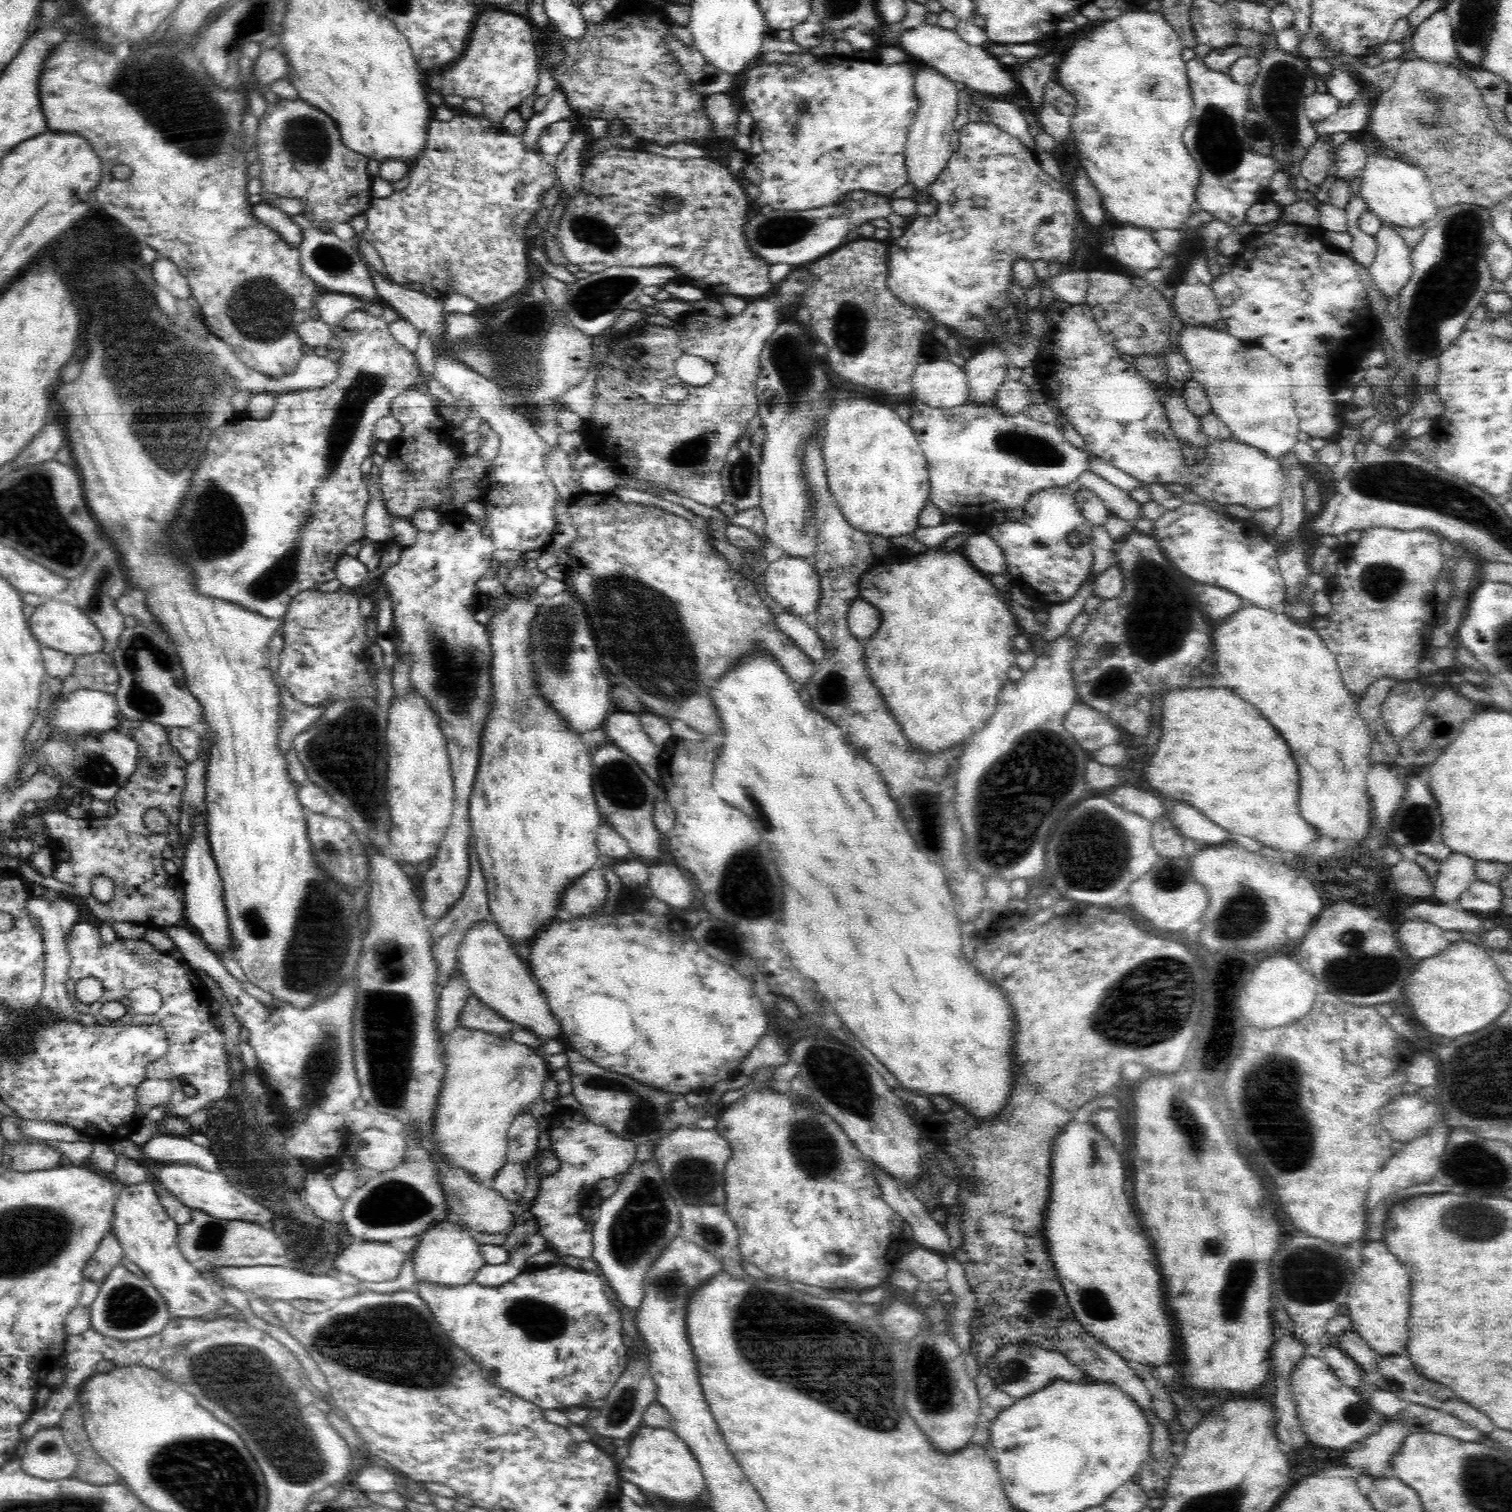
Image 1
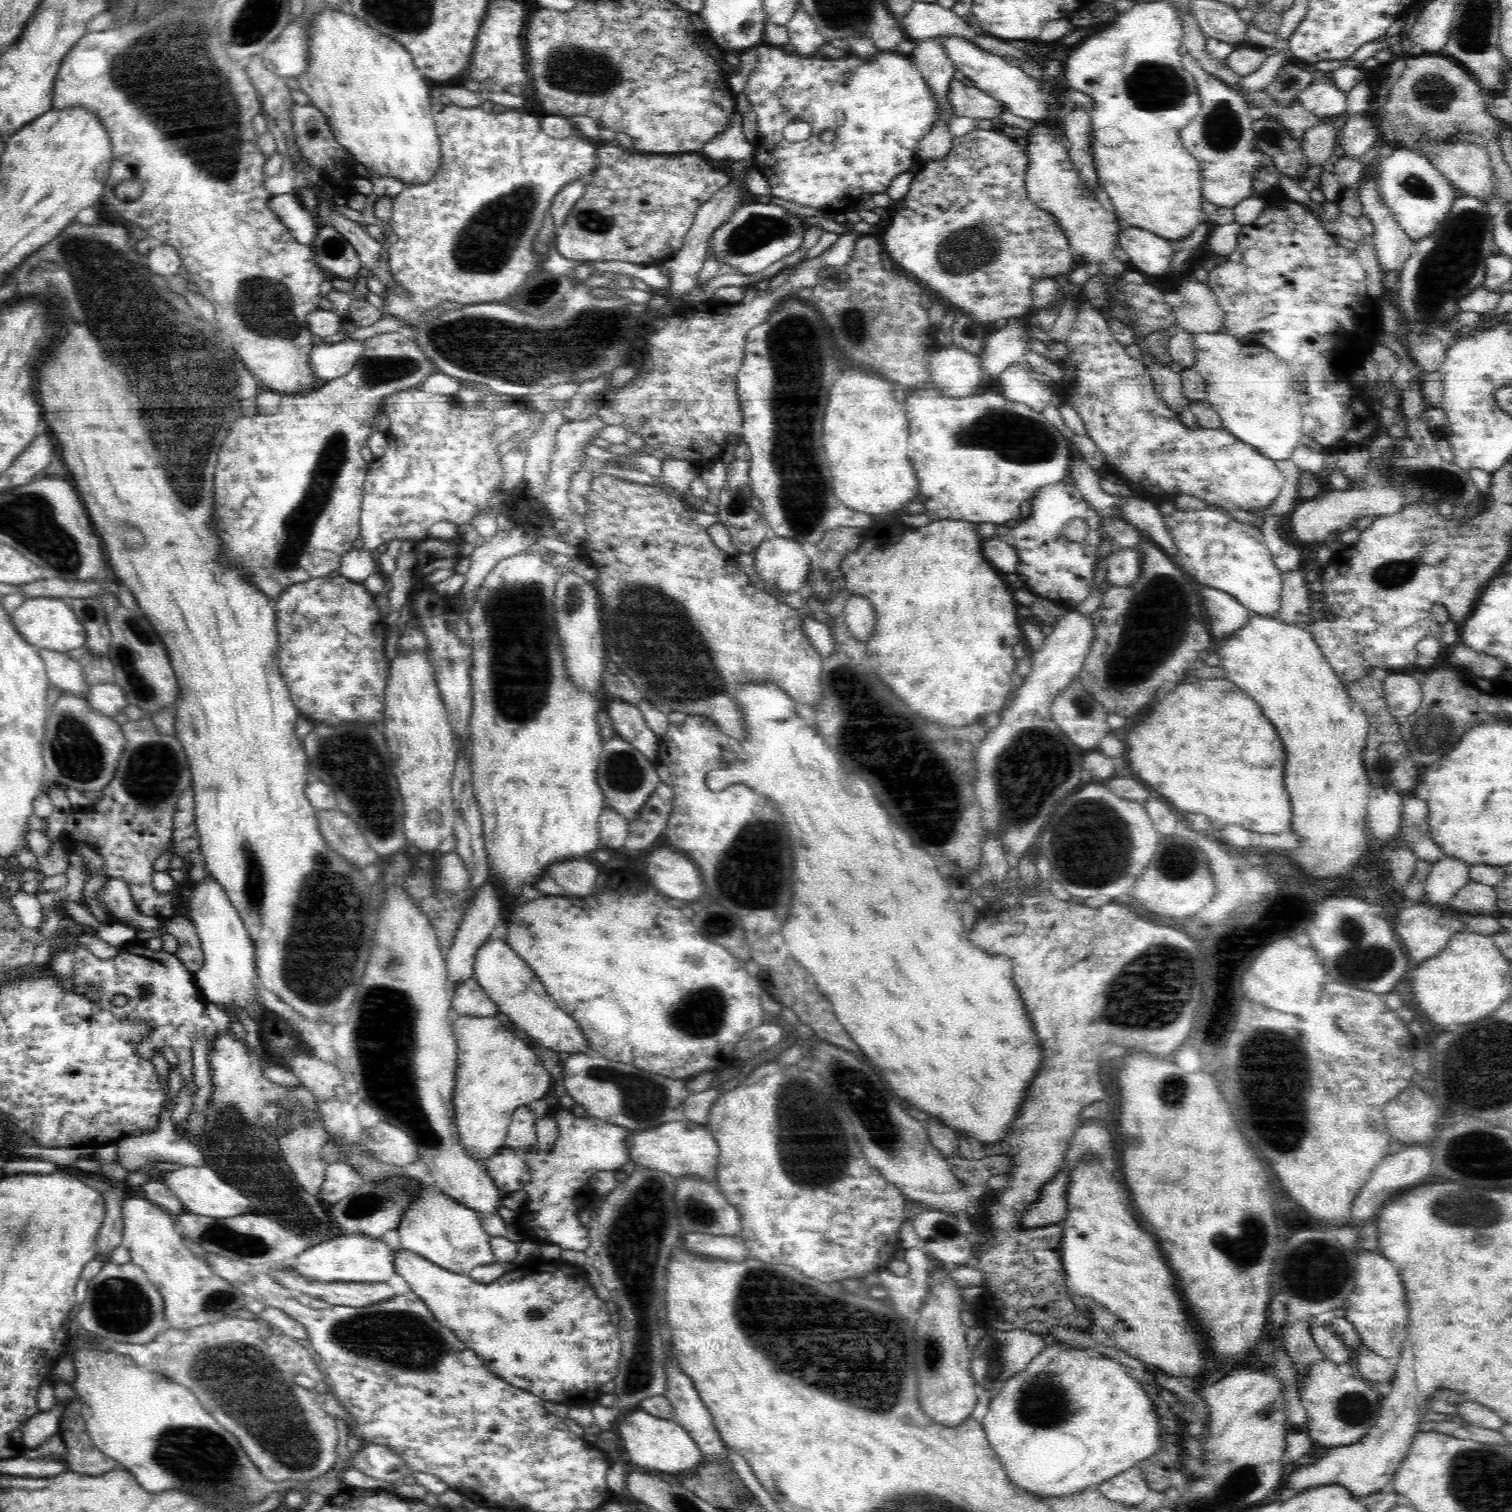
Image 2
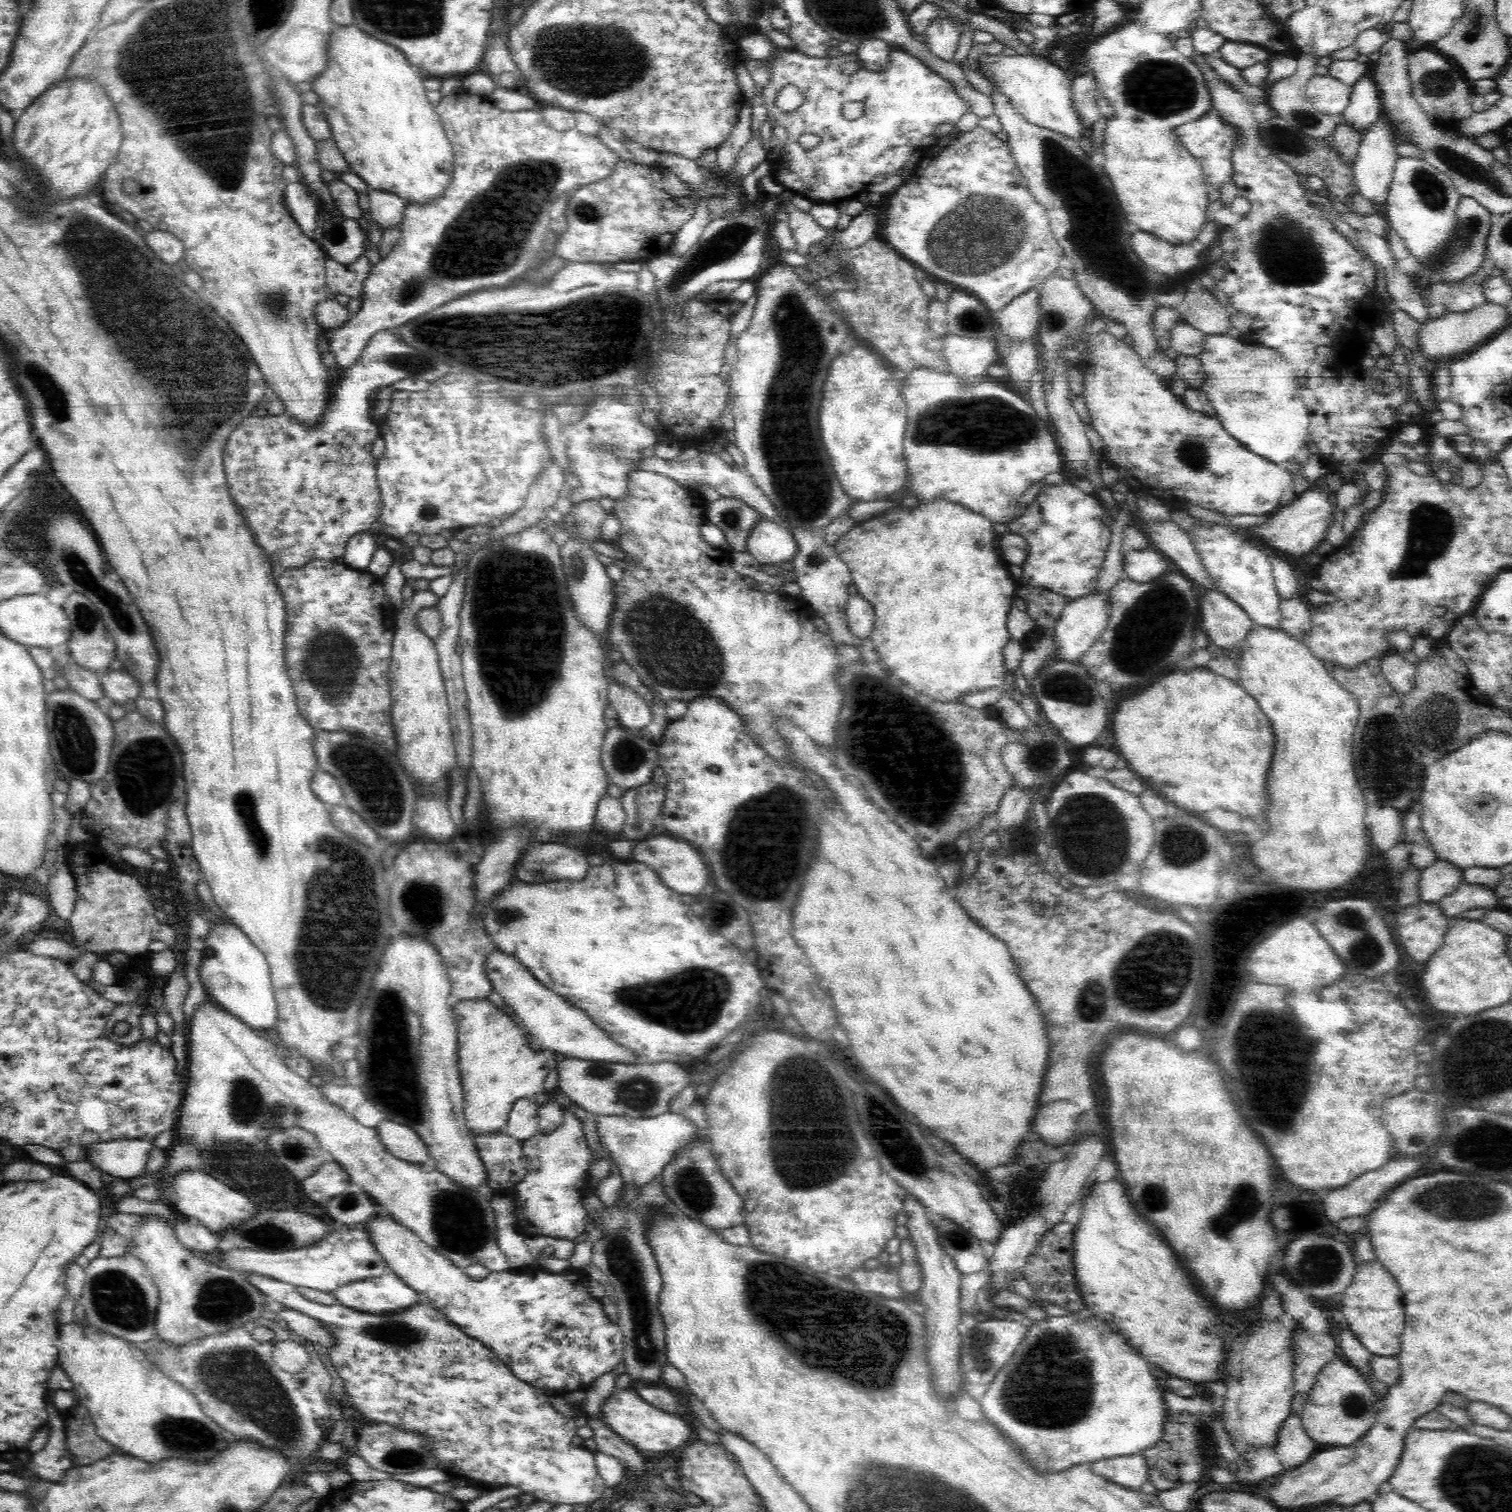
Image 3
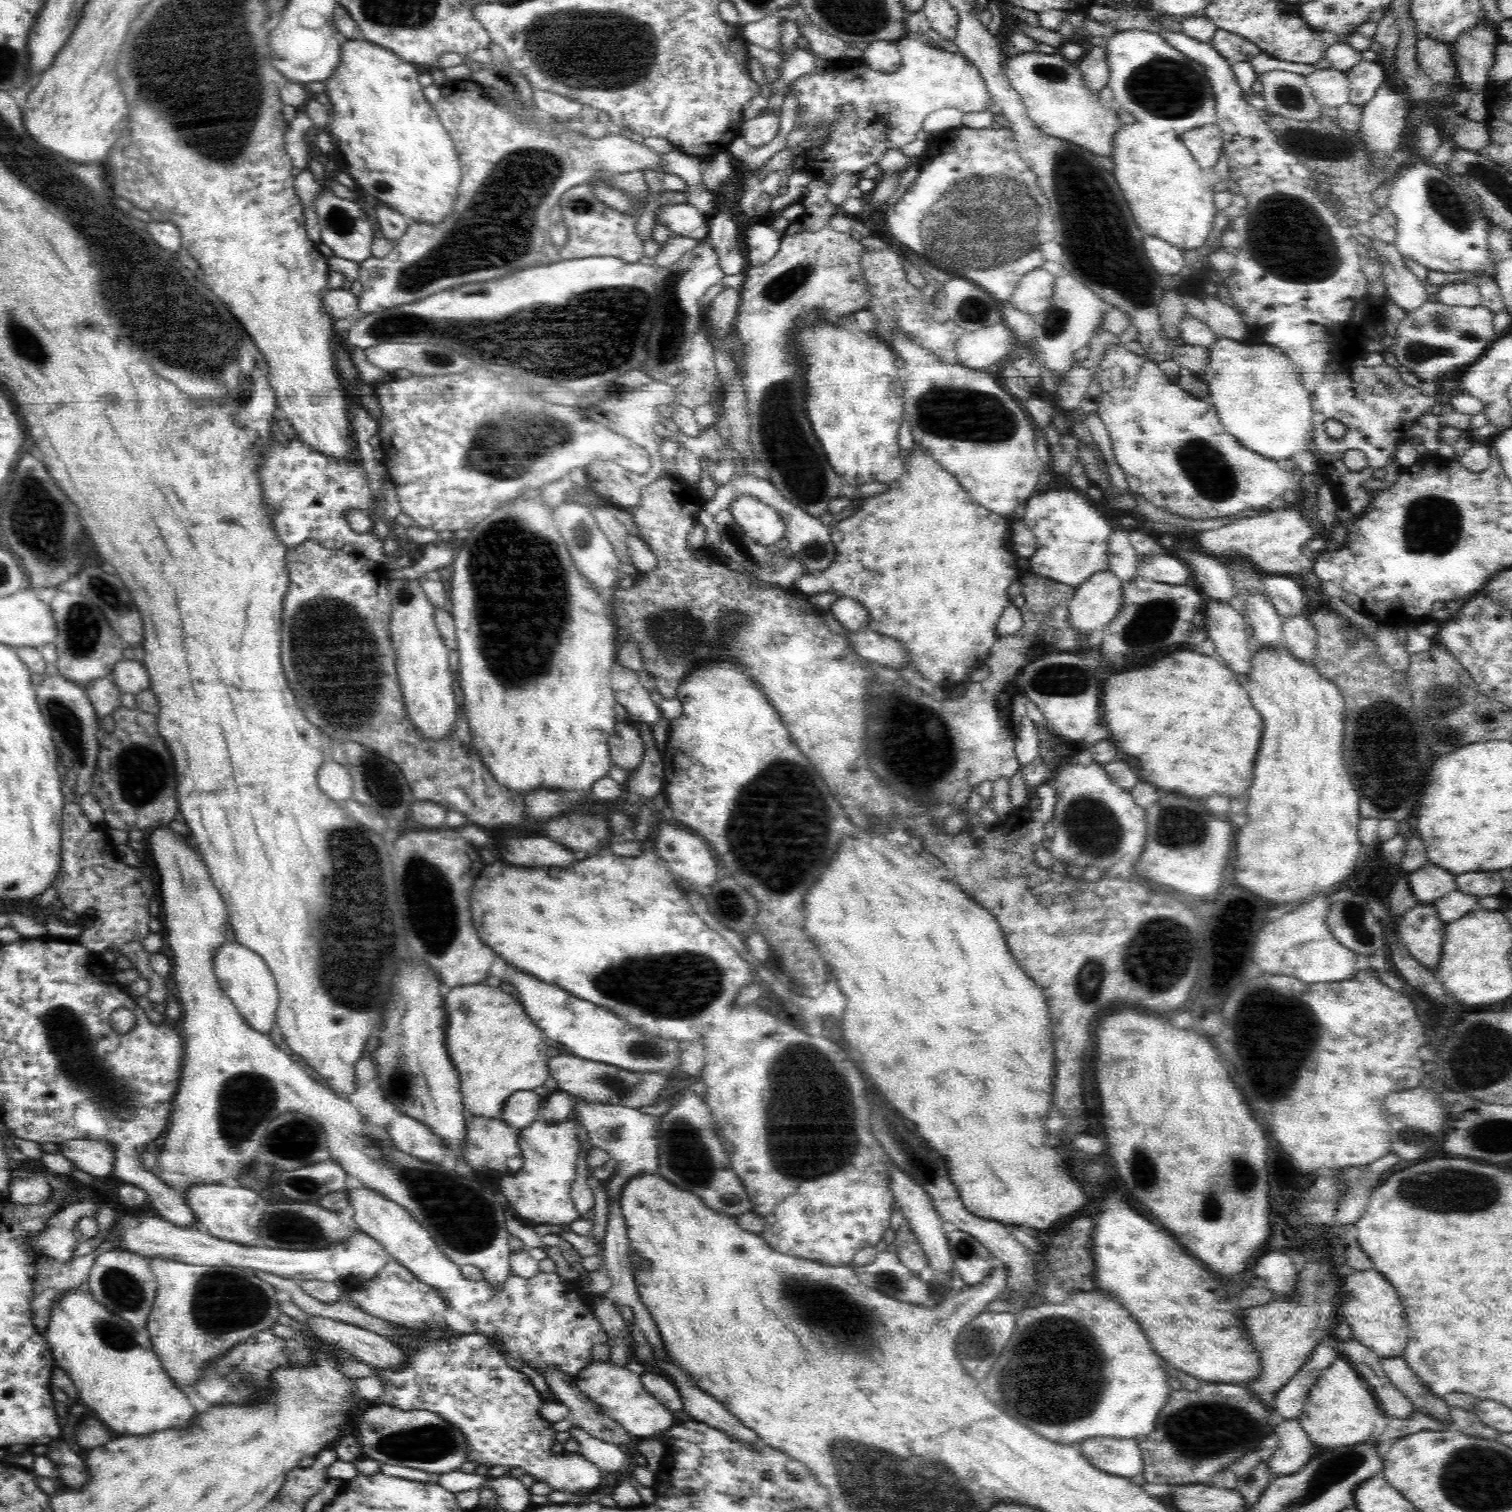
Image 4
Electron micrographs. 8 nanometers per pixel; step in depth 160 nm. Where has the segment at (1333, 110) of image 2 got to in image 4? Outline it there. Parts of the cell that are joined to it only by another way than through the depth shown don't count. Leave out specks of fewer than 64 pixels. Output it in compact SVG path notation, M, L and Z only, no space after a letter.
M1335 68L1316 69L1306 77L1312 96L1326 110L1343 106L1349 100L1348 75Z

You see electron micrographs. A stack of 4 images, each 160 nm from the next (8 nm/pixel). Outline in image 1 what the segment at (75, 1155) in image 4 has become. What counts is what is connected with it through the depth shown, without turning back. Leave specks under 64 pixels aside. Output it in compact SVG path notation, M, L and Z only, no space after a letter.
M155 1134L141 1146L142 1153L162 1163L188 1163L206 1172L218 1172L218 1162L204 1146L198 1146L186 1137Z

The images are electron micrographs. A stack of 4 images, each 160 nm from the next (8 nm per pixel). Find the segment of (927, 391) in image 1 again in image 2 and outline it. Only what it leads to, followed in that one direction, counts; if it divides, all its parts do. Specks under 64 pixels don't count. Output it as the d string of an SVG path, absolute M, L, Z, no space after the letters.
M952 345L942 346L930 358L927 368L930 372L929 381L940 387L942 396L964 398L976 393L981 385L982 363L977 354Z

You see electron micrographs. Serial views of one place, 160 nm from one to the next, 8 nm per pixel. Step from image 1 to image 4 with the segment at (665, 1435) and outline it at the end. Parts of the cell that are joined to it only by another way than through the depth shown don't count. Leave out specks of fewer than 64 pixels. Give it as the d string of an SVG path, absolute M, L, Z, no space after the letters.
M592 1360L592 1364L575 1377L577 1389L591 1399L600 1410L613 1418L635 1438L661 1437L676 1424L671 1411L666 1409L642 1386L641 1375L627 1367L616 1367L607 1361Z

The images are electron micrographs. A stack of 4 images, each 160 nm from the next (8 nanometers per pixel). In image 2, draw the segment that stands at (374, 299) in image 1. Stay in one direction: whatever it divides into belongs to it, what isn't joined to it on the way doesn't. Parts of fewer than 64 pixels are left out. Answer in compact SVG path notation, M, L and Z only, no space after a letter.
M331 225L319 227L311 242L316 264L332 278L355 278L361 262L349 240Z

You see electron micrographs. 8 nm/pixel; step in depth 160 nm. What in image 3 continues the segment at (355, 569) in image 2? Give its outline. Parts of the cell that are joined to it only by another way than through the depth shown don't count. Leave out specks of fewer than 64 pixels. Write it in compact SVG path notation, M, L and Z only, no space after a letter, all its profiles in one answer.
M364 530L354 534L348 541L345 553L340 558L350 568L364 570L372 562L380 539L373 531Z

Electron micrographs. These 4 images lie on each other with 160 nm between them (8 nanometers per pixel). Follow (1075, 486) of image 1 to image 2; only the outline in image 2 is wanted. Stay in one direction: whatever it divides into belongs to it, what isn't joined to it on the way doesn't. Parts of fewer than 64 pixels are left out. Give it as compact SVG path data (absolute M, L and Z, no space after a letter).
M1133 497L1126 499L1120 509L1122 518L1139 529L1149 542L1156 544L1170 556L1178 554L1177 545L1174 544L1171 532L1168 532L1168 527L1164 524L1163 513L1157 505L1148 499Z

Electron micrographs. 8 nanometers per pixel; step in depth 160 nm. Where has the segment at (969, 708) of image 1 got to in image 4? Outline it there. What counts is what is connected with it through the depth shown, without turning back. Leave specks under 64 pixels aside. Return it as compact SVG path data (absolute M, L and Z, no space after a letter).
M914 444L914 449L911 456L904 464L904 472L900 478L892 481L892 490L888 490L886 494L878 494L874 498L866 498L862 504L862 510L858 510L852 518L846 518L831 529L830 538L834 547L836 547L836 560L824 570L824 572L816 572L816 575L800 576L793 586L800 590L803 594L813 595L820 592L832 592L841 597L848 597L862 603L869 612L869 626L868 629L872 631L879 631L882 635L889 636L894 640L903 642L907 654L907 662L909 668L919 674L919 679L925 682L925 685L935 690L941 682L948 682L948 684L956 684L966 682L969 680L970 674L979 666L985 664L988 656L990 656L990 648L996 644L996 640L1000 634L996 632L996 624L1002 612L1011 601L1006 597L1008 586L1014 584L1018 579L1018 564L1017 556L1014 554L1011 543L1010 528L1008 520L1015 520L1012 516L996 514L977 502L973 502L973 498L956 482L947 470L944 470L930 455L923 446Z

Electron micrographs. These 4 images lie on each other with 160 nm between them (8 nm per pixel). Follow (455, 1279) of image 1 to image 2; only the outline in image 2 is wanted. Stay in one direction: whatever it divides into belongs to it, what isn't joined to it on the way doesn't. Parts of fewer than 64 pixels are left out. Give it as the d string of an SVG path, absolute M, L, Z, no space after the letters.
M417 1179L414 1181L420 1187L418 1196L404 1212L396 1232L390 1232L400 1237L398 1248L409 1250L440 1269L468 1276L474 1268L498 1262L490 1246L491 1237L482 1229L482 1218L478 1210L471 1210L463 1204L458 1204L447 1194L436 1192L427 1183Z

